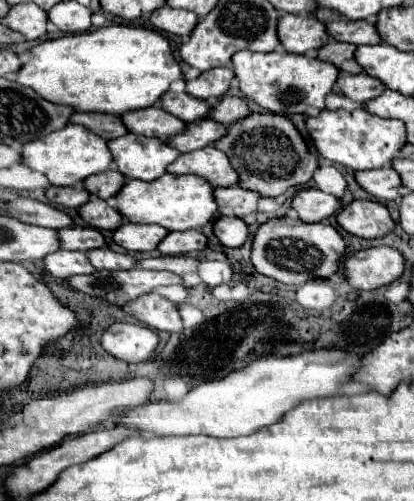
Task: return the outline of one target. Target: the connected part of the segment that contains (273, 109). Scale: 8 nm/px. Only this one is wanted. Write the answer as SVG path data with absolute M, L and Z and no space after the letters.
M282 49L272 53L252 53L238 51L232 57L232 71L240 83L240 91L244 99L258 103L264 111L278 115L310 115L312 111L324 109L324 99L330 91L334 91L338 69L320 59L310 59L306 55L286 53Z

